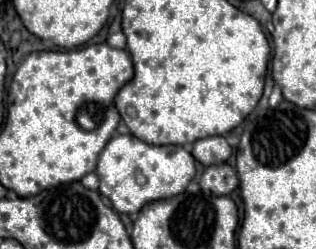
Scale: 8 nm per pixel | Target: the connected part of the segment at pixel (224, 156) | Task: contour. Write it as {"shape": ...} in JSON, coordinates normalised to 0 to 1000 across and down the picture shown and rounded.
{"shape":[[[652,550],[614,574],[608,606],[614,639],[633,647],[639,663],[684,663],[684,655],[715,655],[734,622],[734,590],[709,550]]]}

